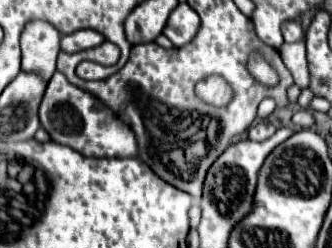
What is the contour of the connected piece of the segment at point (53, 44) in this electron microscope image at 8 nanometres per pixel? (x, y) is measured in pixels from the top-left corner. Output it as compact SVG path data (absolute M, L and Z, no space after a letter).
M31 21L21 35L21 71L35 73L43 81L49 81L55 73L59 39L59 31L47 21Z

